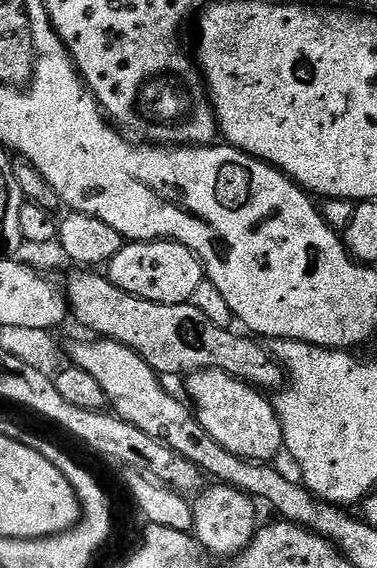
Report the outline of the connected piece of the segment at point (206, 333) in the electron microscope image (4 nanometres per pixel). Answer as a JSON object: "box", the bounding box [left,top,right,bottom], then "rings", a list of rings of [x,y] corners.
{"box":[64,268,283,392],"rings":[[[78,268],[73,272],[75,274],[67,280],[66,288],[64,284],[69,317],[87,326],[94,333],[91,335],[110,338],[132,348],[132,352],[142,357],[159,376],[189,376],[196,370],[222,370],[266,392],[277,391],[283,385],[282,363],[267,347],[265,350],[261,346],[261,341],[212,324],[212,320],[191,303],[156,304],[116,288],[105,273],[90,268]]]}

